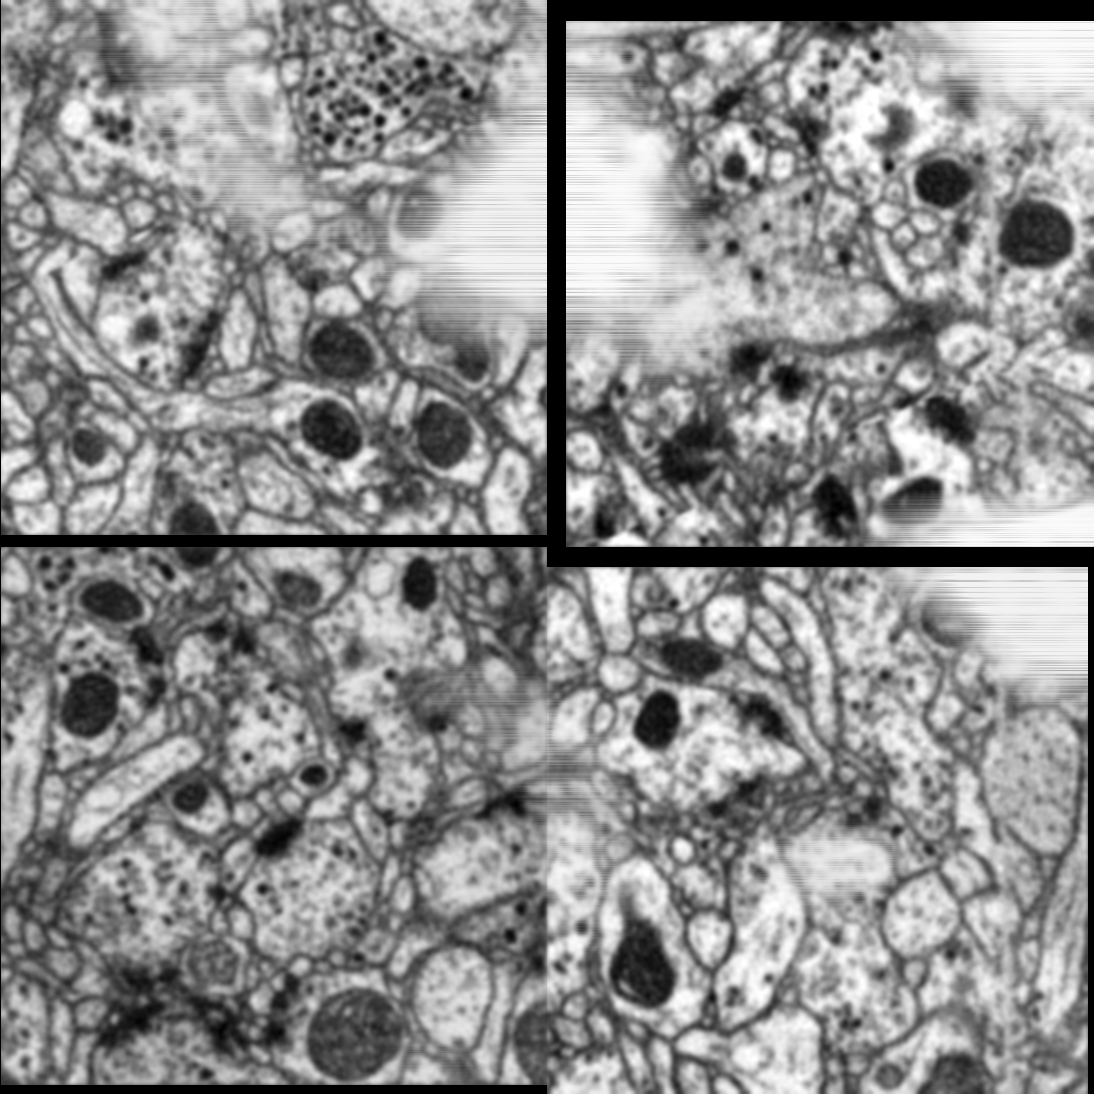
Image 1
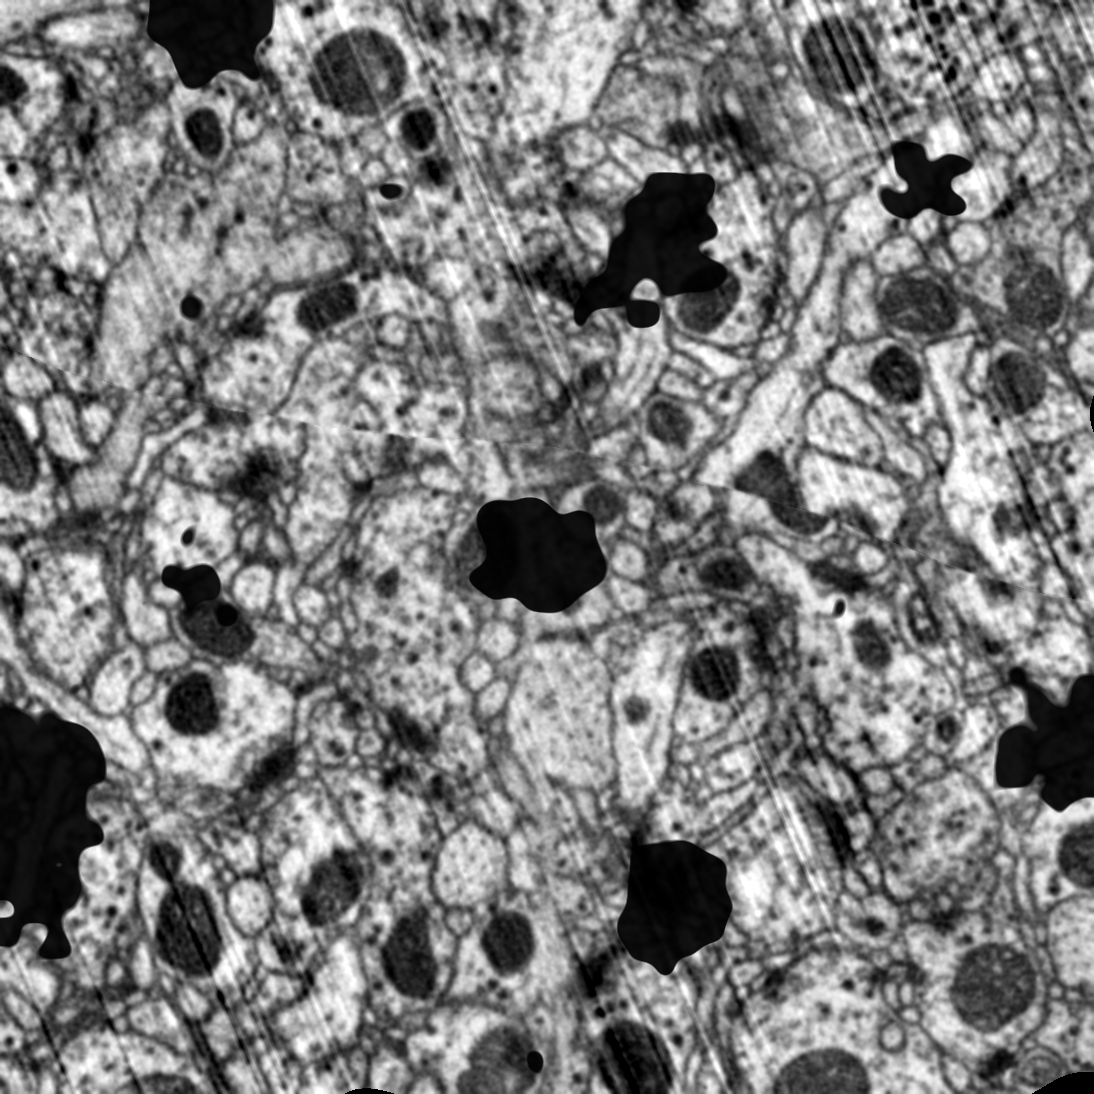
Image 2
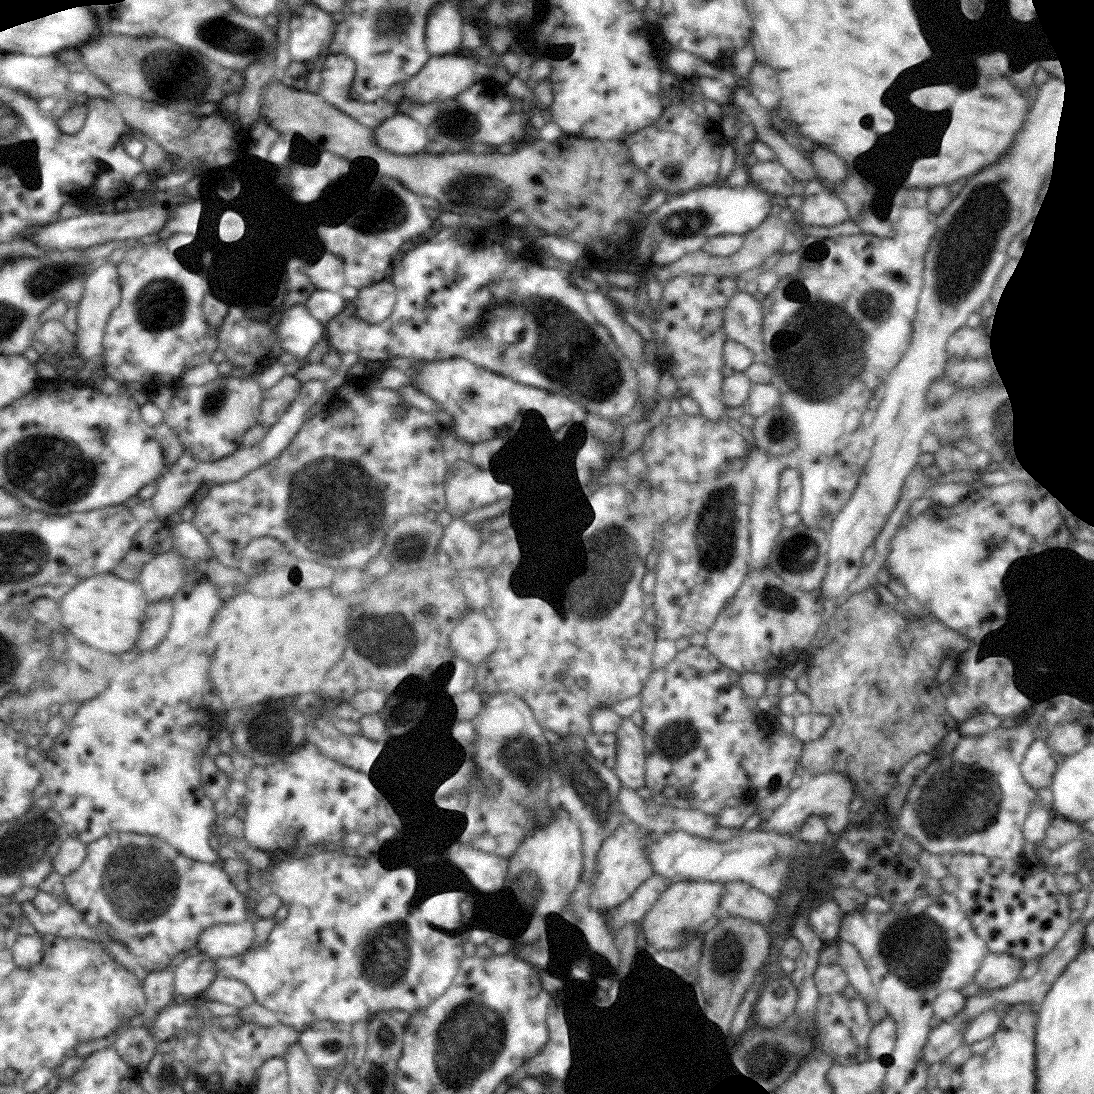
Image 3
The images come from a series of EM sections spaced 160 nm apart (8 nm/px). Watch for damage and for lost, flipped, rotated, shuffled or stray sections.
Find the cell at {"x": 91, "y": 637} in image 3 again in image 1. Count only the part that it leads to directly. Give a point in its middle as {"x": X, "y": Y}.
{"x": 921, "y": 914}

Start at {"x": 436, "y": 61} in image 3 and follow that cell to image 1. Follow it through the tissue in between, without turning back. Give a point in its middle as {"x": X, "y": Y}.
{"x": 584, "y": 502}

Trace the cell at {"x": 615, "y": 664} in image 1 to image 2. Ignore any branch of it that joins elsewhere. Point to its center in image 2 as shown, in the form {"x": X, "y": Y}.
{"x": 158, "y": 656}

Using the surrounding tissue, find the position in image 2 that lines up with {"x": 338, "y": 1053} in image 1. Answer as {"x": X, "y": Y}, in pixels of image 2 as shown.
{"x": 976, "y": 1009}

